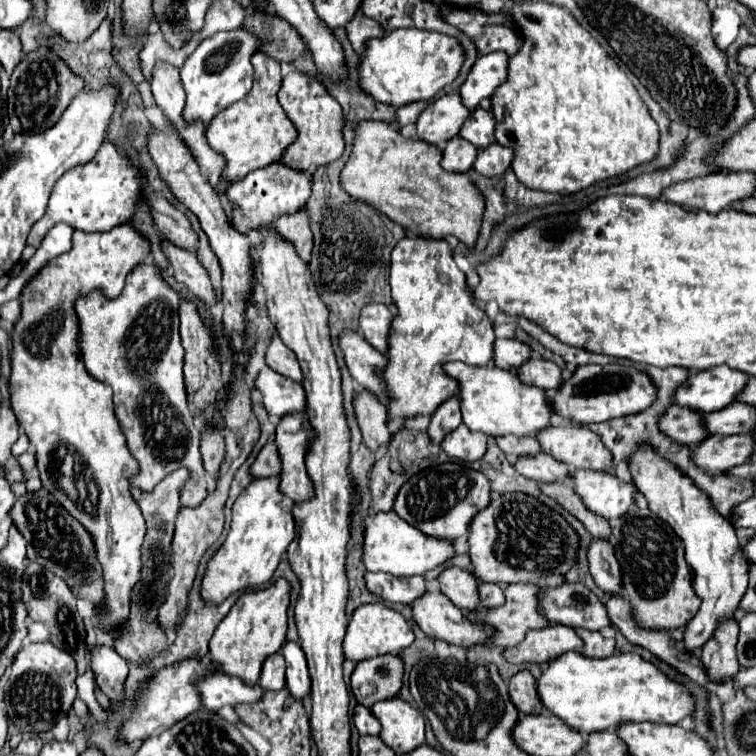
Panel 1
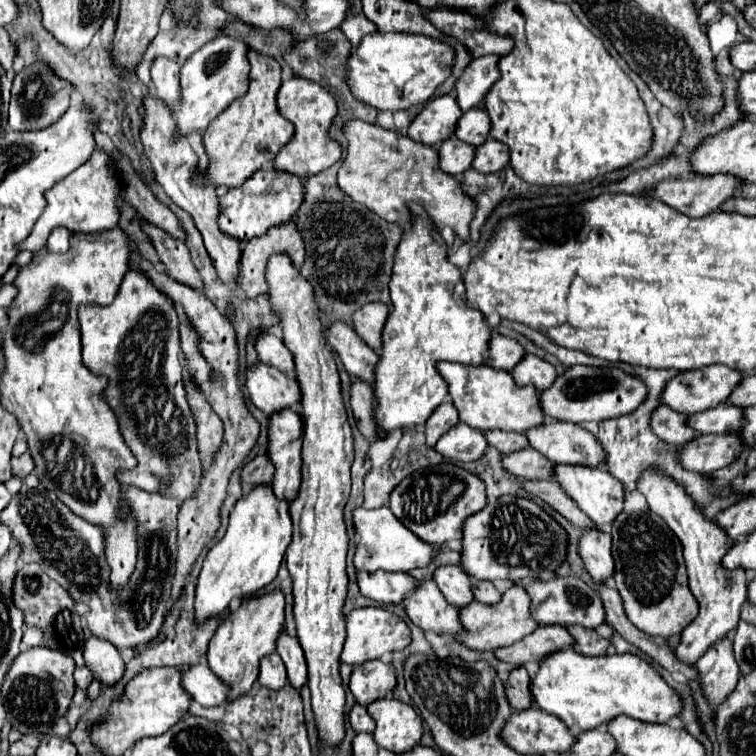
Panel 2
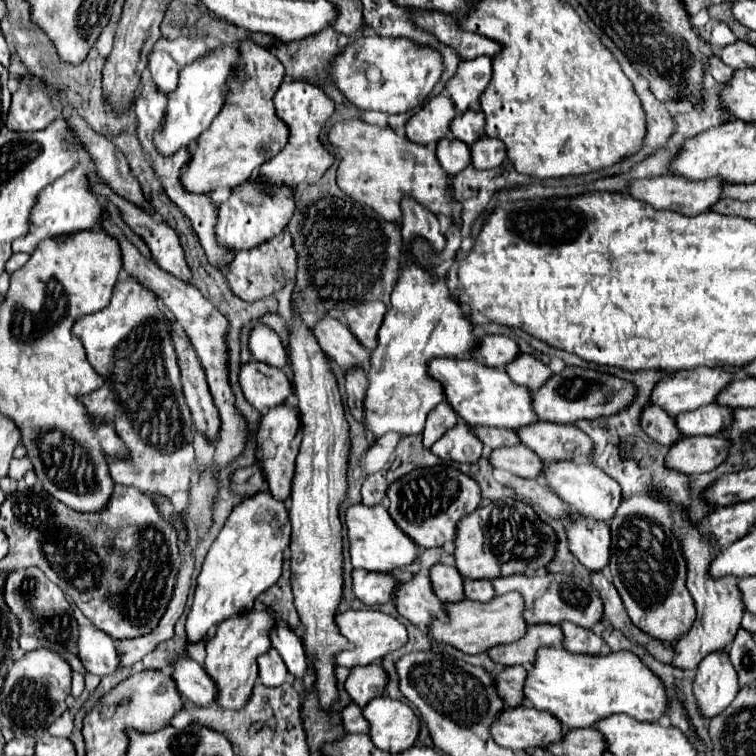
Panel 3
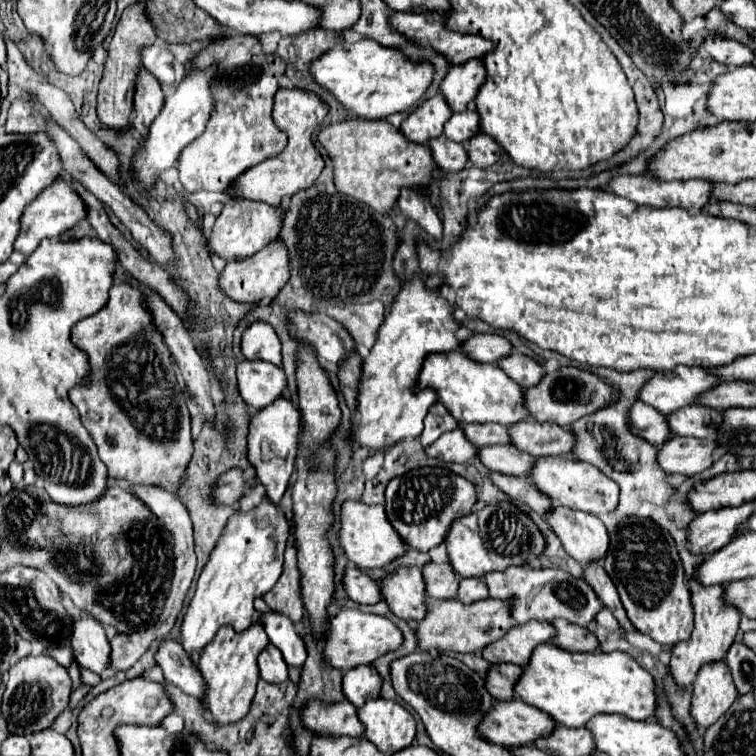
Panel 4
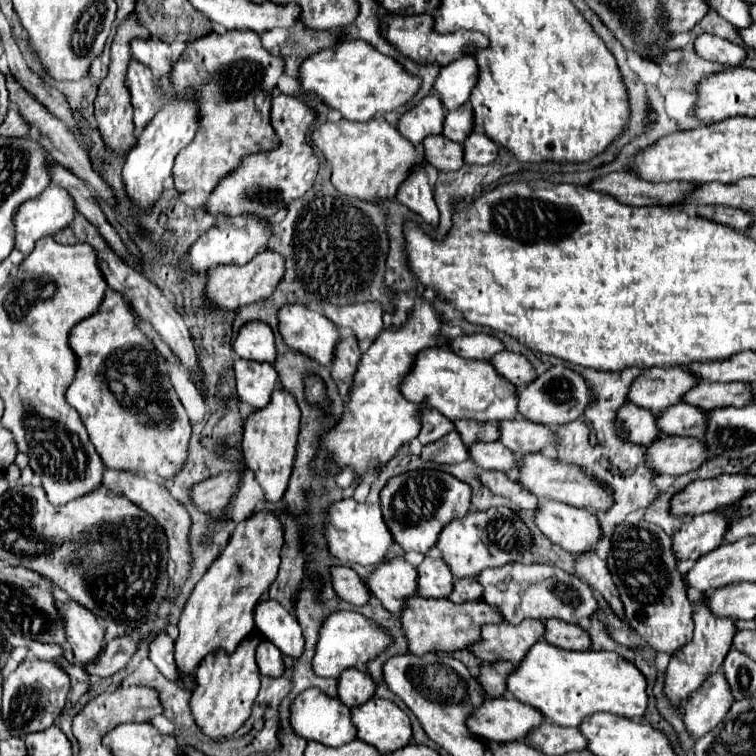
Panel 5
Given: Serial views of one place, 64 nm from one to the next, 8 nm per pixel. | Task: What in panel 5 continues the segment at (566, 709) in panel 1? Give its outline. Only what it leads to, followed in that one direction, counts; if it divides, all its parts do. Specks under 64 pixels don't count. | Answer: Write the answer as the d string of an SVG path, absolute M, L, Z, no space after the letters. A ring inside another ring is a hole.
M542 640L530 648L516 672L508 678L508 694L540 710L548 722L578 728L594 712L642 718L648 708L646 676L614 652L570 652Z

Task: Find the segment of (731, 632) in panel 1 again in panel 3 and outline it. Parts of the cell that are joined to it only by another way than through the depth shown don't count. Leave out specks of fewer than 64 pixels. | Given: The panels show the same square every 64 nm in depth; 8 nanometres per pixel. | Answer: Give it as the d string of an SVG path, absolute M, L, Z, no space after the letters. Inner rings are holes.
M726 650L708 654L700 664L694 678L694 694L700 712L710 720L718 716L738 692L738 674Z

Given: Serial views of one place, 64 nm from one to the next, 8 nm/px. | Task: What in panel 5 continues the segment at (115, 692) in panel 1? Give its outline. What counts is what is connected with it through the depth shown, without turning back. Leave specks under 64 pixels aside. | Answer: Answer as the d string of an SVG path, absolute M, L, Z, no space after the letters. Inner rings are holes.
M72 600L68 604L58 602L62 618L66 622L66 638L72 646L76 662L82 666L96 664L104 650L104 626L102 622L84 606L76 606Z

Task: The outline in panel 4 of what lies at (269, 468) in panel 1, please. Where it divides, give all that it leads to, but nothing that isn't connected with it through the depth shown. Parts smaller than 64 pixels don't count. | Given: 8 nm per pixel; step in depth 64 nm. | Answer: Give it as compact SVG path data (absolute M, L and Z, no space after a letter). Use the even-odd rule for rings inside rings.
M232 468L228 470L228 474L222 474L222 478L218 480L218 488L214 496L222 504L236 504L244 496L244 490L254 488L256 484L258 484L256 478L250 478L250 480L244 478L244 470Z

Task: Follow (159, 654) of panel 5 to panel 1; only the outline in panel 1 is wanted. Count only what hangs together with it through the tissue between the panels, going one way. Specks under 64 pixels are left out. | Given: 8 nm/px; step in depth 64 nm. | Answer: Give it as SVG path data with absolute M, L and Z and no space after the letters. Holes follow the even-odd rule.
M212 674L200 682L202 702L210 710L220 710L224 706L238 706L246 702L262 700L264 690L258 684L246 684L238 676Z

